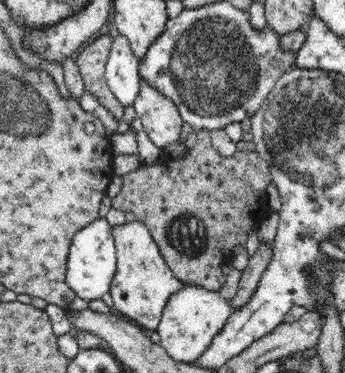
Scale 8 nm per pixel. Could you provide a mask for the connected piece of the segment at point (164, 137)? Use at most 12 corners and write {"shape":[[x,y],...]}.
{"shape":[[145,80],[134,102],[136,125],[165,149],[183,120]]}

